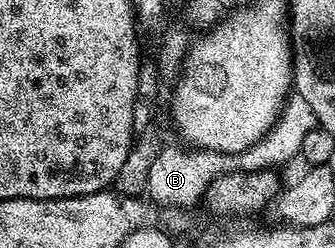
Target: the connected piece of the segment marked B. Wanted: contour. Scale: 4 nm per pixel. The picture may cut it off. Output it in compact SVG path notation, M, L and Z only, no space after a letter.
M293 93L280 110L276 122L268 129L266 136L254 145L241 151L240 154L219 154L216 150L189 149L189 154L183 154L176 146L165 144L158 156L150 165L150 172L146 179L146 194L157 207L160 208L189 208L195 202L203 199L208 183L223 174L233 174L244 168L276 168L279 162L288 162L299 155L302 148L302 136L310 132L317 125L309 104L302 100L302 96Z

